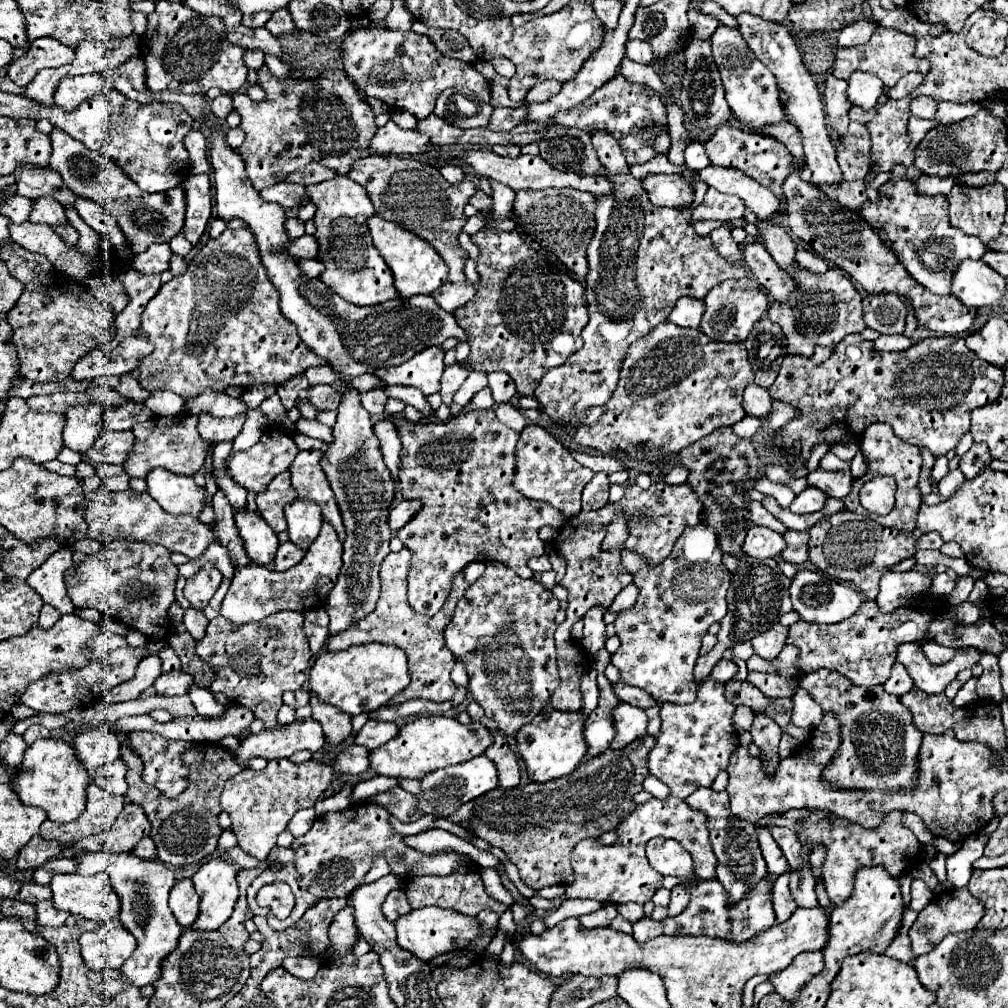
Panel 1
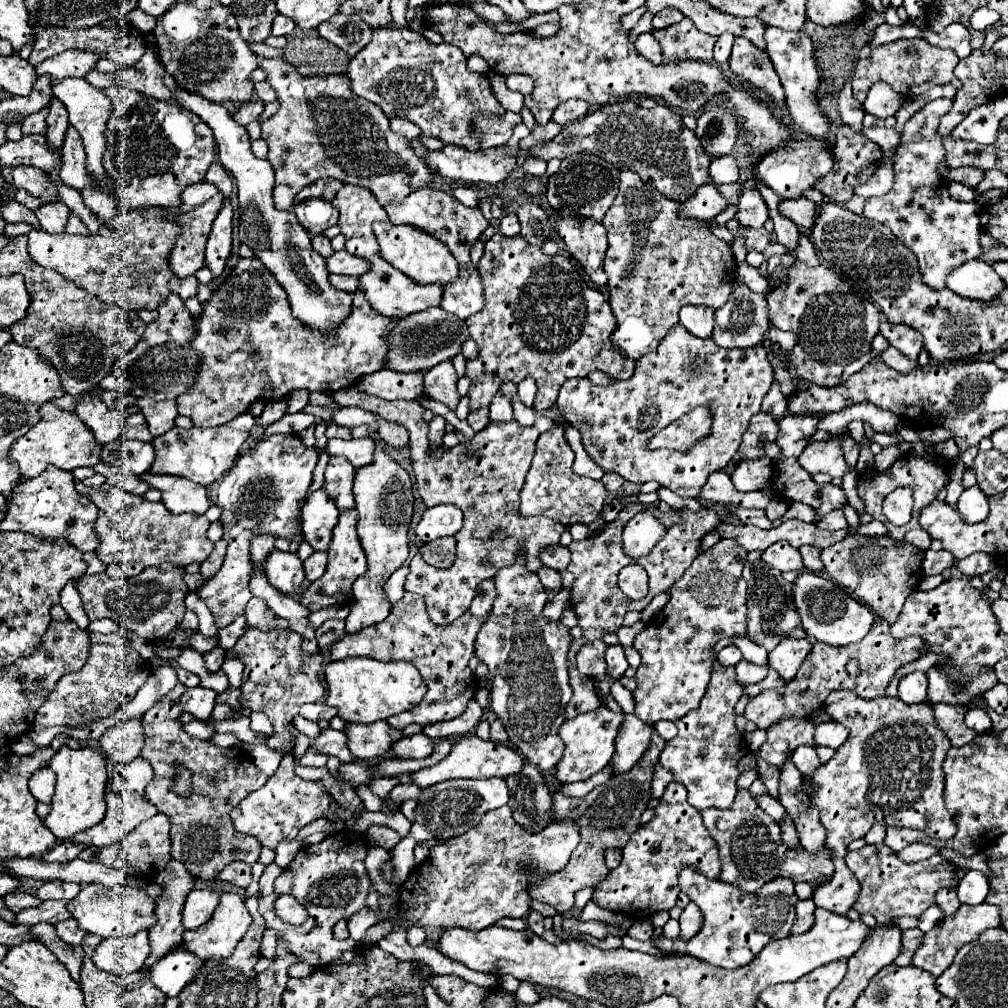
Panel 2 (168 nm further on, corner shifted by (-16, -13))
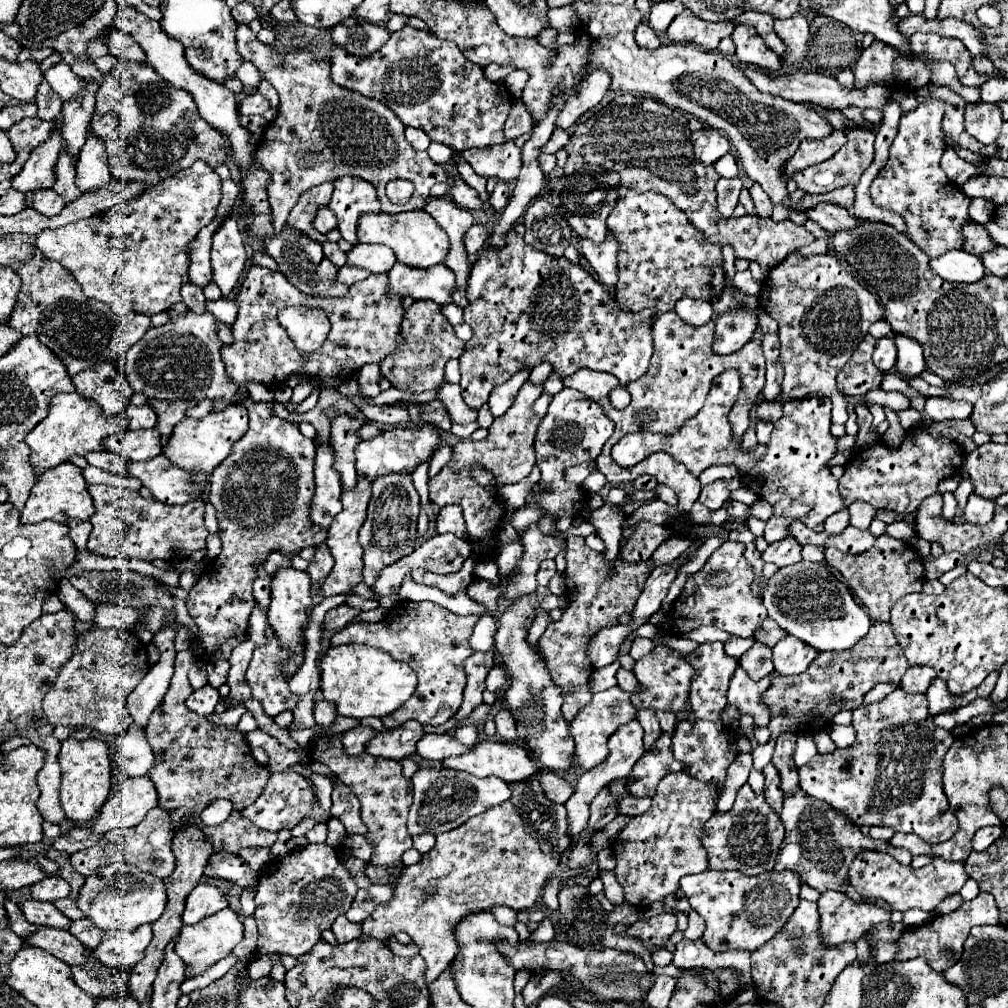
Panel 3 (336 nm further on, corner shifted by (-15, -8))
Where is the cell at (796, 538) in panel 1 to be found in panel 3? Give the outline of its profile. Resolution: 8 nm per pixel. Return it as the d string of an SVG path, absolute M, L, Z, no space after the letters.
M803 545L803 559L821 563L821 561L825 559L825 555L823 555L823 549L821 549L821 547L815 547L815 545Z

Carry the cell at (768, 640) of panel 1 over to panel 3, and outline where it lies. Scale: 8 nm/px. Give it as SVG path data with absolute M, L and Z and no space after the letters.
M785 637L773 647L773 663L775 671L779 675L799 675L803 673L811 661L817 657L815 649L805 645L803 641L797 641L795 637Z

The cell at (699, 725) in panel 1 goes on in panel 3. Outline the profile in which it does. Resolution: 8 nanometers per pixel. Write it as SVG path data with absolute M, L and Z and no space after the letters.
M719 641L703 643L685 657L687 657L687 663L695 669L695 677L693 677L691 689L689 689L689 703L695 713L695 723L681 721L677 725L677 729L673 733L673 755L675 755L675 759L679 759L687 765L685 773L689 773L705 783L715 781L721 787L725 781L727 767L739 755L733 735L727 731L727 727L721 721L721 711L727 705L729 679L733 677L737 659L727 657L727 653L723 651L723 643L719 643Z

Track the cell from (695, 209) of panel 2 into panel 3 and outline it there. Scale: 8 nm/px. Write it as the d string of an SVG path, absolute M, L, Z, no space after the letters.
M719 179L717 181L717 207L723 217L733 217L733 209L739 203L741 193L741 179Z

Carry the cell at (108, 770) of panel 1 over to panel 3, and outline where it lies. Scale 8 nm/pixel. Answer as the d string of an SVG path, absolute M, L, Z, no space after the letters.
M131 723L129 729L119 737L117 747L119 747L117 763L129 777L141 777L149 773L149 769L155 763L155 755L145 739L145 727L139 729L139 725Z

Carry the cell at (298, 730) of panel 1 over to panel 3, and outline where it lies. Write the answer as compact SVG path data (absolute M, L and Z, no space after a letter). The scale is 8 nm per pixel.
M355 727L347 733L341 735L341 741L343 741L343 747L345 747L345 753L347 755L359 755L365 751L365 745L367 741L371 741L371 737L375 737L377 731L373 727Z

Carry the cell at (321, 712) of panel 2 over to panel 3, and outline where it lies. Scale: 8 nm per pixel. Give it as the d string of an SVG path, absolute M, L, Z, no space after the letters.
M317 701L315 703L315 723L324 727L323 731L313 740L312 745L309 745L309 755L313 761L317 763L325 763L331 773L337 775L337 779L341 783L345 783L347 787L351 787L351 791L359 797L361 801L361 819L363 823L367 825L371 837L369 843L373 845L373 857L371 857L371 863L375 865L387 865L389 867L389 873L395 873L399 867L403 867L401 863L401 855L413 847L411 843L411 837L407 833L407 827L405 827L405 821L407 821L407 813L409 813L409 807L411 807L411 793L413 793L413 785L411 785L411 779L407 779L403 773L401 773L401 763L399 761L393 761L393 759L383 759L383 757L373 757L369 753L361 753L361 755L347 755L343 751L343 745L340 741L340 735L330 735L328 730L335 723L335 717L337 717L337 709L331 701Z

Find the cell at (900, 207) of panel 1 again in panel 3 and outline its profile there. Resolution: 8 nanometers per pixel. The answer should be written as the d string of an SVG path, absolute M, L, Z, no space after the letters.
M927 101L915 111L903 115L899 121L899 133L889 147L889 161L871 183L873 203L905 217L907 237L931 259L943 255L945 251L961 249L961 229L969 221L967 209L971 203L971 197L951 183L939 165L945 151L945 135L941 127L943 113L943 101Z

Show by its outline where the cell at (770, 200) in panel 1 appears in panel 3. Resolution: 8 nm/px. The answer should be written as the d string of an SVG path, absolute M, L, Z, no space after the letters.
M819 203L815 209L807 211L807 217L817 221L823 229L837 233L837 231L851 231L855 227L859 227L863 221L855 215L851 215L851 211L833 205L833 203Z

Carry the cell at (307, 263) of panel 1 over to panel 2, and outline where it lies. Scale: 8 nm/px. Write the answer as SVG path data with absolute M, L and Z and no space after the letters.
M330 274L330 284L334 288L340 288L340 290L346 290L346 292L356 292L356 286L358 286L358 278L356 276L338 276L338 274Z

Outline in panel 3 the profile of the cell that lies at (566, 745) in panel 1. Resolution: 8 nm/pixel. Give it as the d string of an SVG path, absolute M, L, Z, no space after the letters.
M611 687L607 691L595 693L591 703L585 705L583 711L579 711L579 715L575 717L575 721L571 723L571 735L575 739L575 759L583 769L593 769L599 763L605 761L609 749L607 749L607 739L617 731L619 725L635 719L637 709L631 705L631 693L619 689L619 687Z

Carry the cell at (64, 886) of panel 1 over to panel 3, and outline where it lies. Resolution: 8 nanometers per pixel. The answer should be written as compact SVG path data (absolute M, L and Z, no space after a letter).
M123 861L103 865L95 873L91 873L85 885L79 891L77 899L79 909L99 927L99 929L123 929L135 931L145 923L155 923L167 905L167 893L163 879L151 877L151 873L143 873L133 865Z

